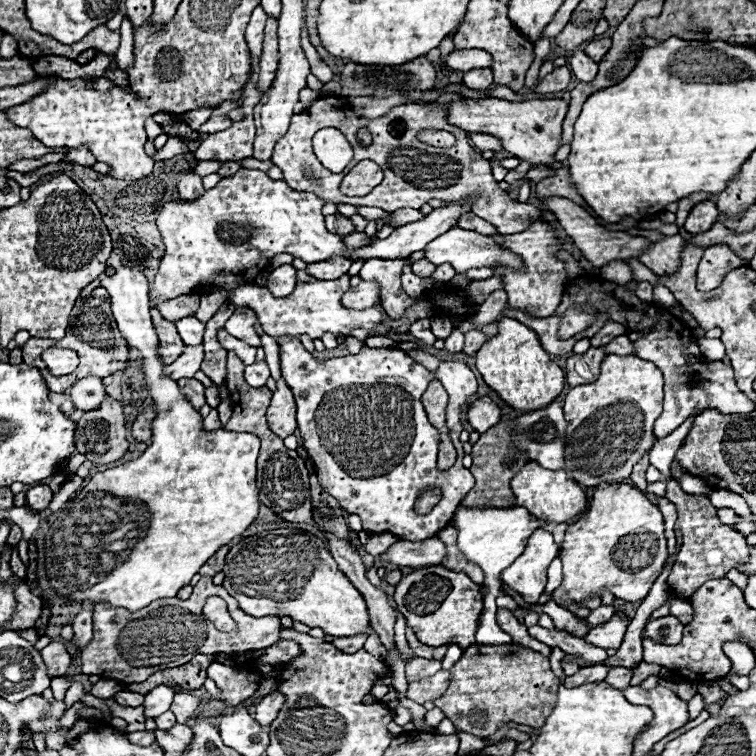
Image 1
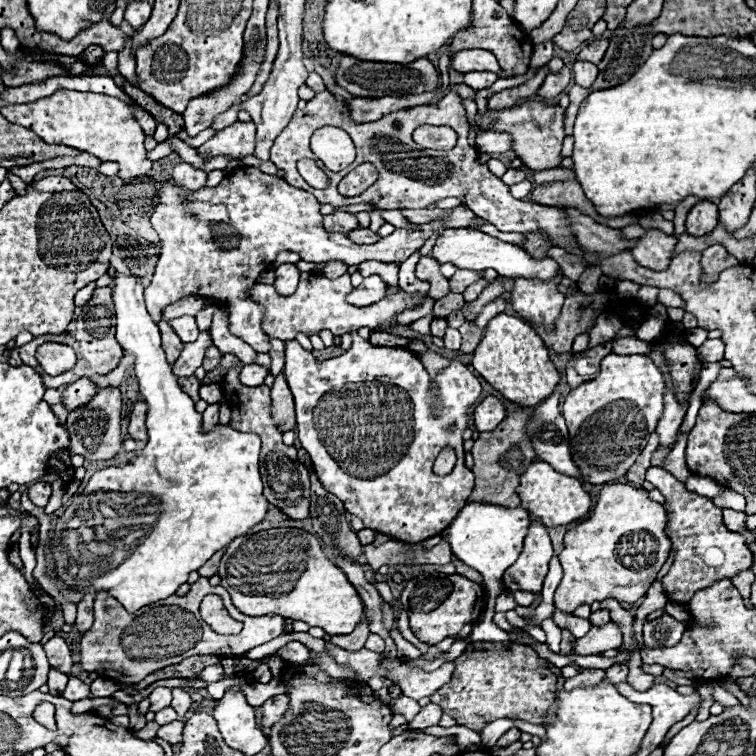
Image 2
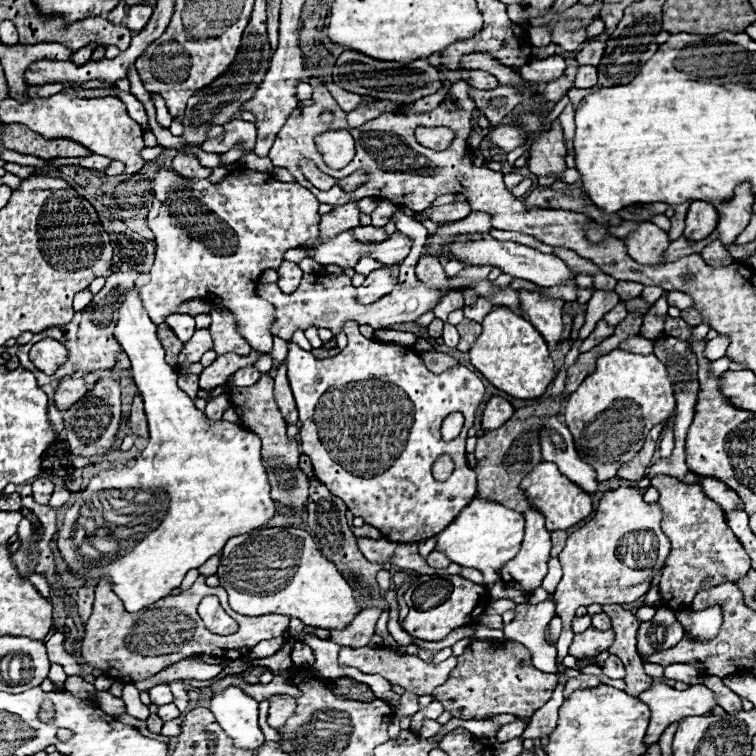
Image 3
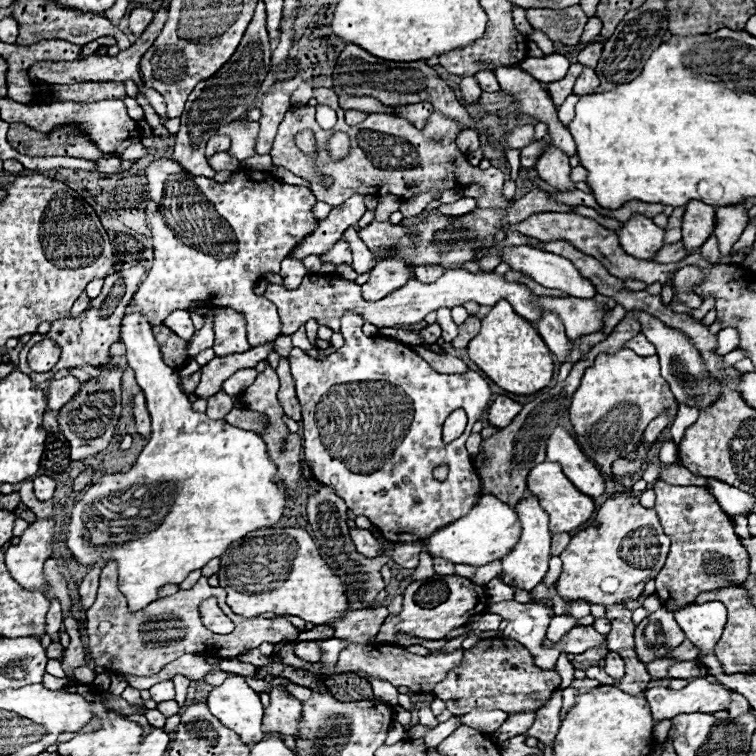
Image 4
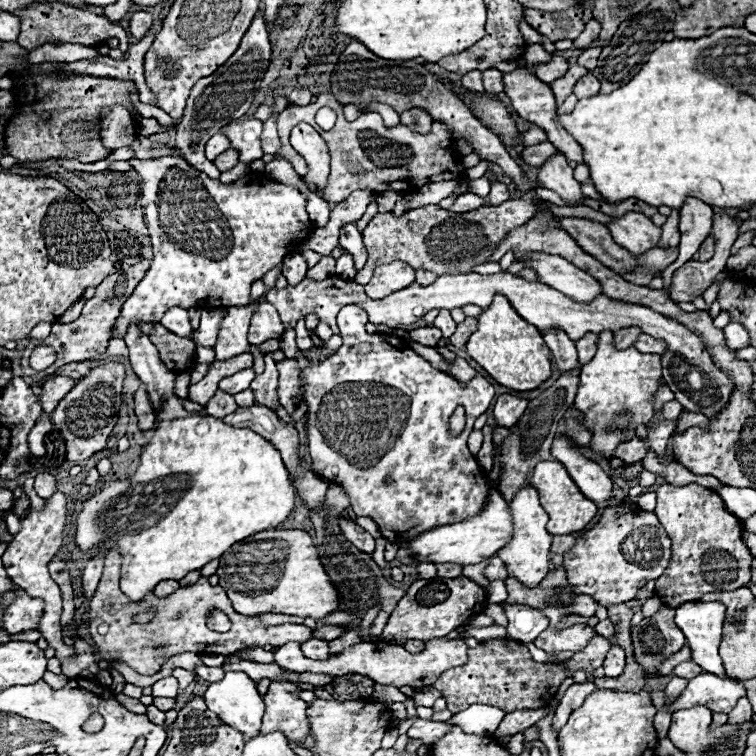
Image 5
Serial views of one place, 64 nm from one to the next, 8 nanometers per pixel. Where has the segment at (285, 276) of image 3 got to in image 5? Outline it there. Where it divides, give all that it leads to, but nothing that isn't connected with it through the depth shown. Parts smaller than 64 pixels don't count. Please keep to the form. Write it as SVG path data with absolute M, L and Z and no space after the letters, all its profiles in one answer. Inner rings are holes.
M292 254L292 256L284 258L282 274L286 276L288 284L296 286L298 282L302 282L306 278L306 272L308 272L308 266L306 266L306 262L304 262L304 258L300 254Z

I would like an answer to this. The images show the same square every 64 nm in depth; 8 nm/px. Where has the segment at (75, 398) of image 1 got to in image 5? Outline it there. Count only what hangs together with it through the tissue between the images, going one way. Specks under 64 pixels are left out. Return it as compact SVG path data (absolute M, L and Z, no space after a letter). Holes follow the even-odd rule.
M52 376L50 380L46 380L42 384L42 392L40 392L40 402L42 402L42 410L46 414L52 414L58 406L58 402L70 392L70 386L74 386L76 380L68 378L68 376Z

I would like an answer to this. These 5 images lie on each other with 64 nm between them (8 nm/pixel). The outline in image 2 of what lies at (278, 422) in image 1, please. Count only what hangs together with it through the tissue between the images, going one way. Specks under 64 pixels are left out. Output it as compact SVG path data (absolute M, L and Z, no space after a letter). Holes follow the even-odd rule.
M278 374L272 386L272 418L280 432L290 432L296 428L294 398L284 380L284 374Z

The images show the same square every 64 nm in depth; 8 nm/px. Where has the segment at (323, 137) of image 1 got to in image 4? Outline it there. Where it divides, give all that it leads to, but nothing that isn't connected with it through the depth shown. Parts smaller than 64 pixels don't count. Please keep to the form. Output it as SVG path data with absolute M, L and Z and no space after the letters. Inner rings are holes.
M336 132L330 136L326 150L328 150L330 160L342 160L346 154L350 154L350 138L342 132Z

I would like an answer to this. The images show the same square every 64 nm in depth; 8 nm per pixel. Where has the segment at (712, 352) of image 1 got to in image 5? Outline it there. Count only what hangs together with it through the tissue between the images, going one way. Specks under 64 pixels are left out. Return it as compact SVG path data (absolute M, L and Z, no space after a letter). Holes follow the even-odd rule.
M730 322L728 326L724 326L724 328L722 328L722 332L724 332L726 346L728 346L730 350L738 350L738 348L746 348L746 346L748 346L746 330L744 330L740 324Z

